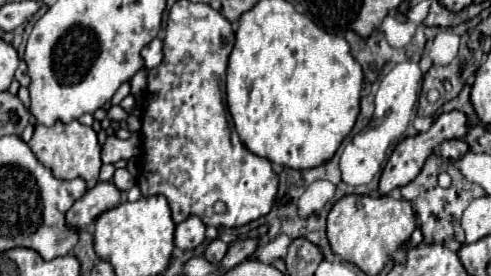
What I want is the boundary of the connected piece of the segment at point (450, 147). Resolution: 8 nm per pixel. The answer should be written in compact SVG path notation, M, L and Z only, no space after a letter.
M452 139L452 141L444 141L440 145L440 155L448 161L458 161L464 153L468 153L468 145L462 139Z

